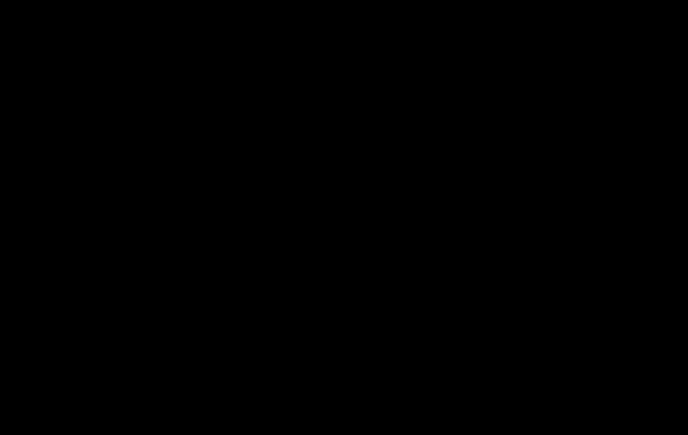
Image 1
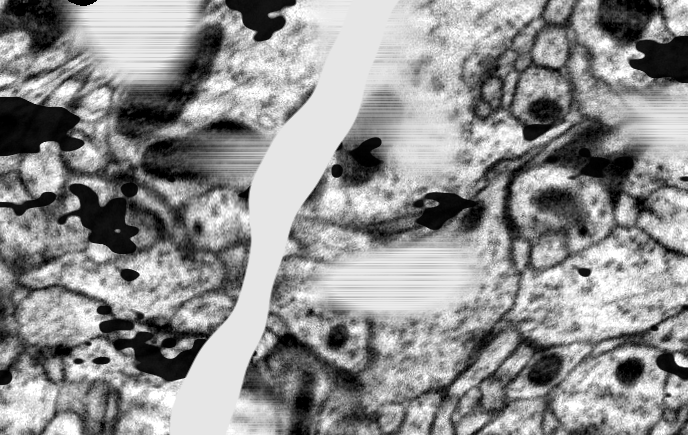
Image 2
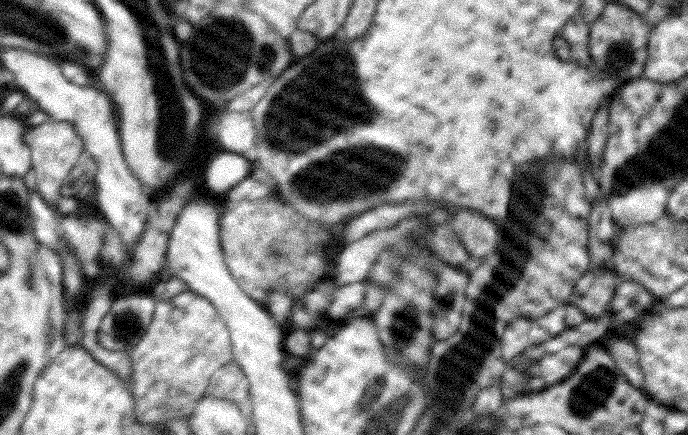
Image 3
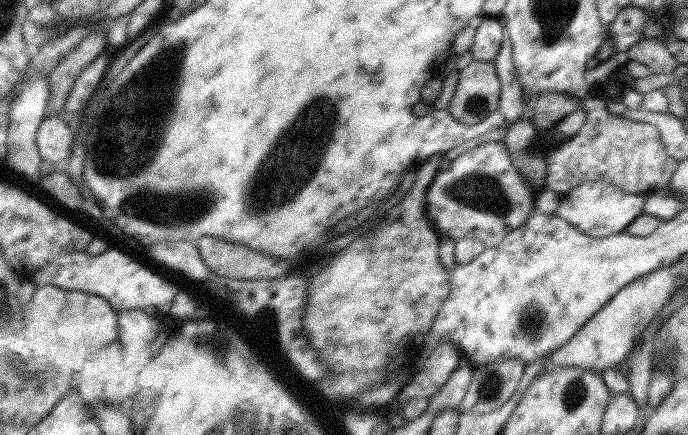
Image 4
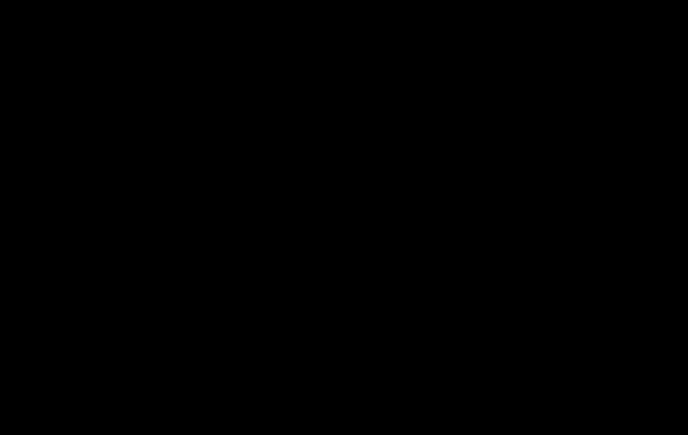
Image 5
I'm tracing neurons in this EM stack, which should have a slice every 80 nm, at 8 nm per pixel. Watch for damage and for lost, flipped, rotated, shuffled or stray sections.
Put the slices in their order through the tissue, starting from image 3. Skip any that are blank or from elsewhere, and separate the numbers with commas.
3, 2, 4

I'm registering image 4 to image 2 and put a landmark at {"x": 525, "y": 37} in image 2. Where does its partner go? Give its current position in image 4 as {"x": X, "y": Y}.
{"x": 468, "y": 37}

